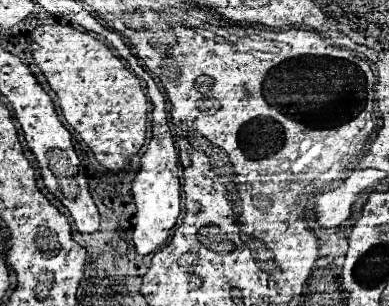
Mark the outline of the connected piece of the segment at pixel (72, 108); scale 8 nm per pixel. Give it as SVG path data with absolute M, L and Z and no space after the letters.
M42 25L30 31L34 63L44 73L50 89L58 95L70 127L92 149L98 163L110 173L130 167L132 155L140 151L146 139L148 99L140 79L126 67L114 51L94 35L68 25Z

